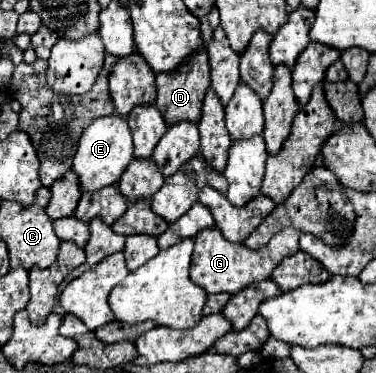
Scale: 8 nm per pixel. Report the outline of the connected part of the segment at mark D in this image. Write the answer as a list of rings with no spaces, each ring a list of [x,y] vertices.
[[[205,51],[191,55],[175,73],[157,75],[157,101],[155,107],[161,111],[167,125],[175,125],[179,121],[199,123],[201,119],[201,105],[203,97],[209,89],[209,59]]]

